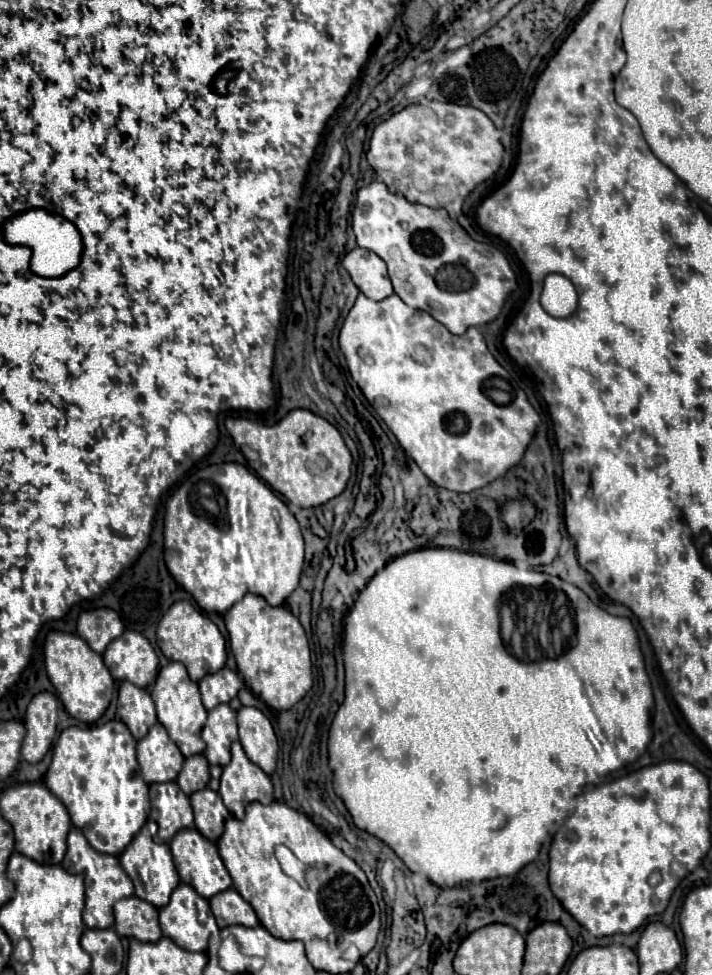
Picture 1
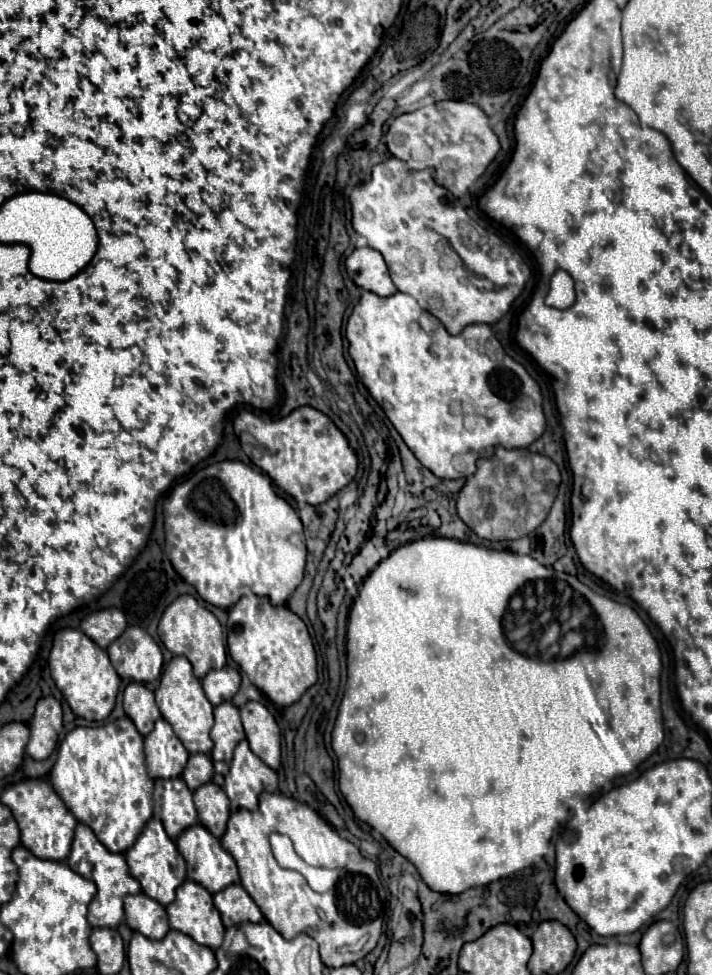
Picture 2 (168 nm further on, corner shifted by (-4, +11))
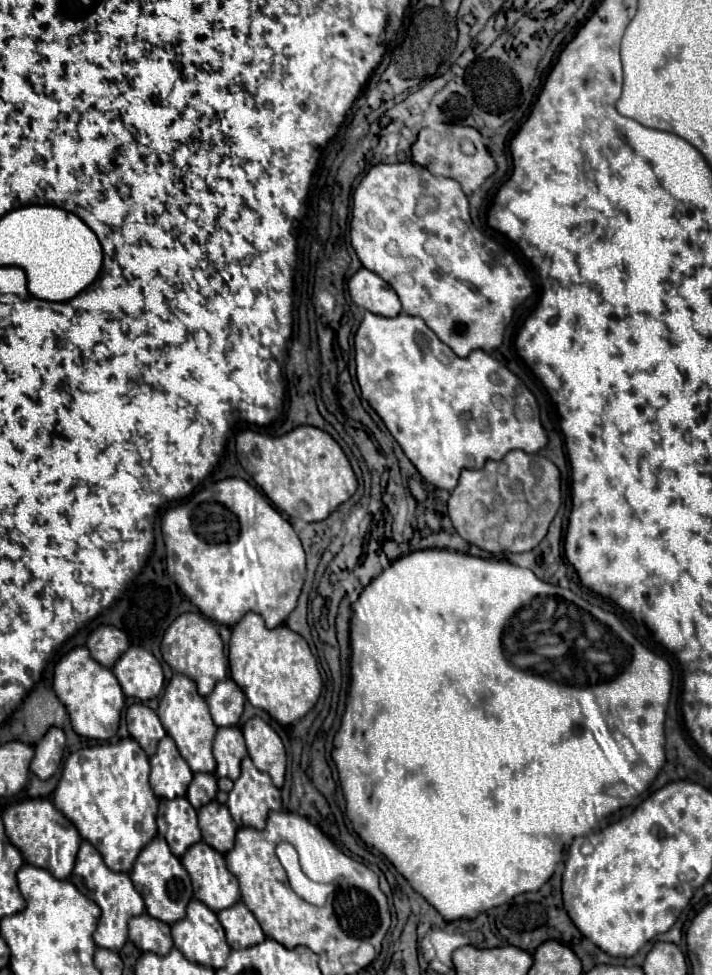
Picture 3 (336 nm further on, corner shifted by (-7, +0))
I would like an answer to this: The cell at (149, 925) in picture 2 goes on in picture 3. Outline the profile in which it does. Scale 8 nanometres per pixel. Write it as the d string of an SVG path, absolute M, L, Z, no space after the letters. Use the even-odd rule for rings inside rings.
M146 913L136 915L128 921L130 941L140 951L150 951L156 955L168 955L172 949L172 935L170 925L162 923Z

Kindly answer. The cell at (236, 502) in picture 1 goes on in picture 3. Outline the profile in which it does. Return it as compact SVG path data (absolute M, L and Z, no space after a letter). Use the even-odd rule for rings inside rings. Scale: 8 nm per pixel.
M240 477L222 479L204 487L186 503L168 509L162 517L162 535L170 577L204 617L224 625L236 625L244 613L254 611L260 613L272 629L282 625L294 611L306 575L306 555L302 543L292 525L248 481Z

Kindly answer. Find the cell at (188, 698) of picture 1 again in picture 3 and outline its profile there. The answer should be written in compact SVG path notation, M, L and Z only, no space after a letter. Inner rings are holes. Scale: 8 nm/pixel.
M174 675L170 683L164 689L164 695L160 699L158 717L162 719L162 725L166 727L166 733L174 739L180 755L186 759L190 769L194 773L214 773L216 759L212 755L212 741L216 735L216 725L210 719L208 703L206 699L196 691L196 683L186 675Z

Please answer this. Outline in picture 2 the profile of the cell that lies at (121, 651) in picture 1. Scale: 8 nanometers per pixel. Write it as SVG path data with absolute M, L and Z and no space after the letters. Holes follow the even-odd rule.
M129 626L127 632L107 648L107 654L117 674L131 682L153 682L161 674L161 650L143 628Z

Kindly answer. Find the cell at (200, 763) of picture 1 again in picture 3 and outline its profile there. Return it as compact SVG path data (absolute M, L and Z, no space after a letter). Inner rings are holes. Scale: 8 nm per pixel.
M194 773L194 779L188 787L186 797L194 809L200 809L202 805L210 803L216 797L216 791L218 791L218 785L216 785L214 773Z

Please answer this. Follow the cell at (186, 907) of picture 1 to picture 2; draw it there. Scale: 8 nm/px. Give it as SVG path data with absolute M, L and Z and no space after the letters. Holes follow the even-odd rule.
M191 880L183 882L177 898L167 906L169 926L191 936L197 944L217 950L223 944L225 926L217 908L213 906L213 896Z

